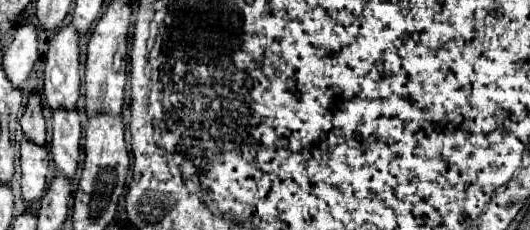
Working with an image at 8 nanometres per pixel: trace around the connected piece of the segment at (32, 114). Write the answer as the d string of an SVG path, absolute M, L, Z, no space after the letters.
M32 92L28 102L26 102L26 110L22 114L22 130L30 140L36 140L36 144L46 144L46 122L44 122L44 114L42 114L44 106L42 106L42 96L40 92Z

